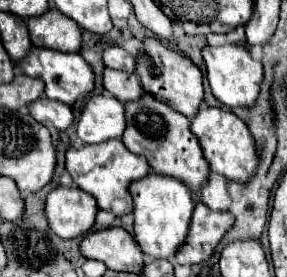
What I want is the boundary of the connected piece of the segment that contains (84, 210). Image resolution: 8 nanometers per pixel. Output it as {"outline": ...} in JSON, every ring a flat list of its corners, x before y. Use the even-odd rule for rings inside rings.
{"outline":[[58,186,46,198,48,224,60,238,78,238,94,228,98,204,80,188]]}

